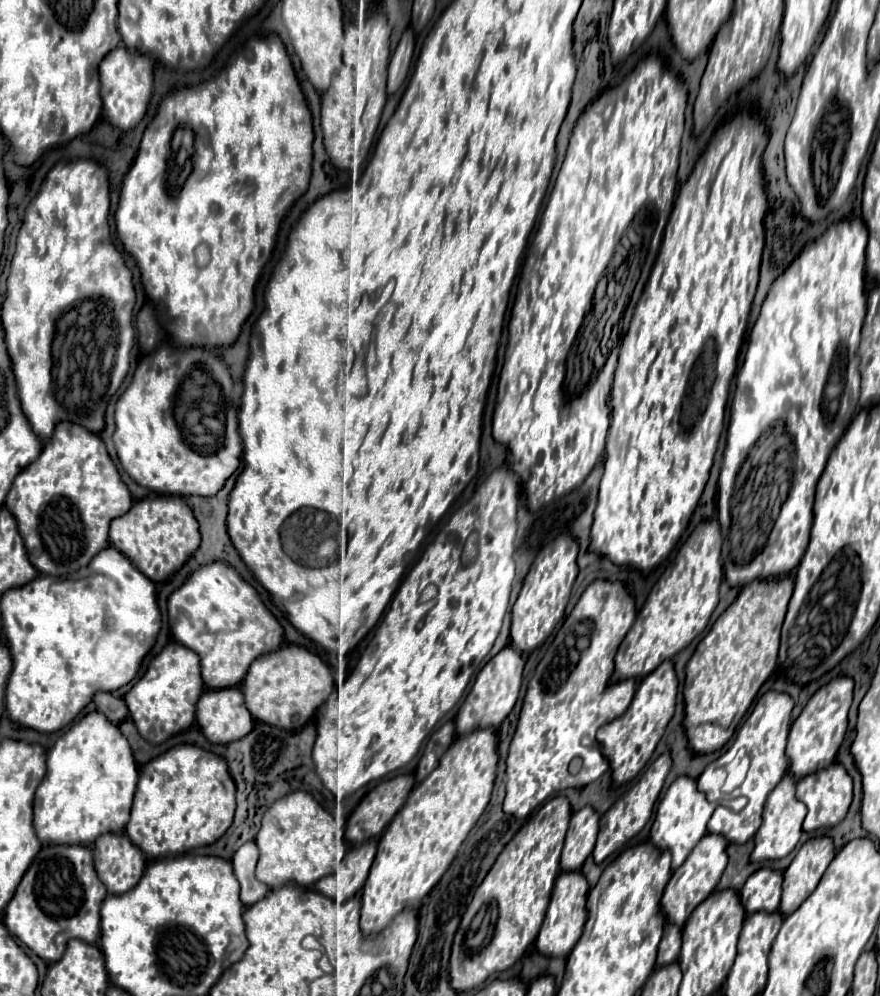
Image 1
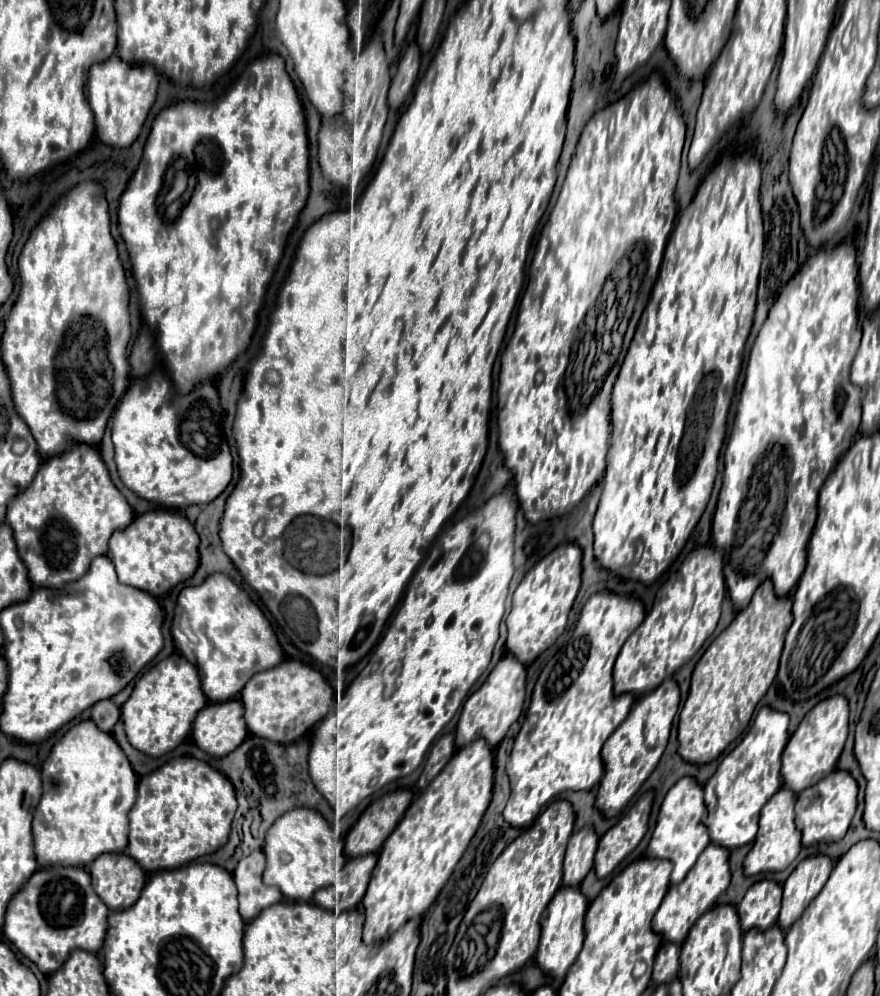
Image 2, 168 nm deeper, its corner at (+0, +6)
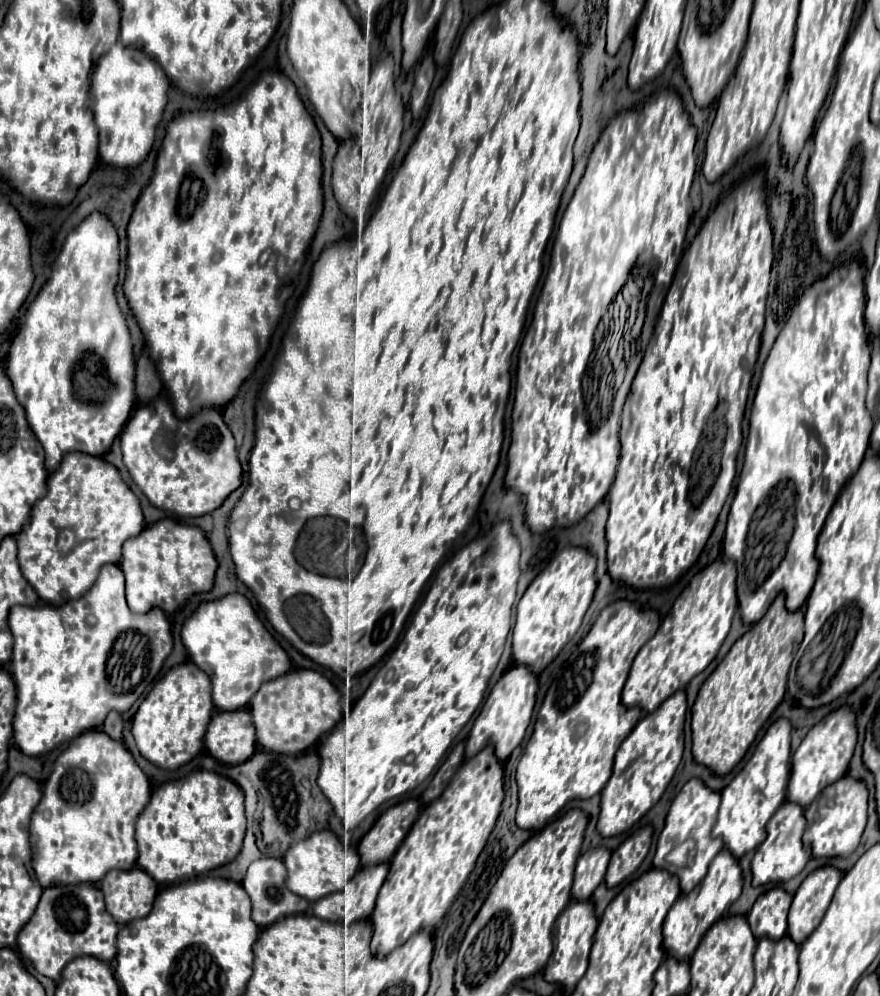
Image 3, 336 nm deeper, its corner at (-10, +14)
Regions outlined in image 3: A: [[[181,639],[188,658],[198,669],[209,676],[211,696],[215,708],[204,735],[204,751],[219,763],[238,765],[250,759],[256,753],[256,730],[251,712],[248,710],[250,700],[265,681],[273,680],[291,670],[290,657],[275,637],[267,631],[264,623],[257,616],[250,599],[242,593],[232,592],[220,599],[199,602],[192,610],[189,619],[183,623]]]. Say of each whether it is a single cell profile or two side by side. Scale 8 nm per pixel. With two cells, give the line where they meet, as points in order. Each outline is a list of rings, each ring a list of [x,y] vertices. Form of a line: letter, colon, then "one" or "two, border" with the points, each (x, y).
A: two, border (247, 708), (236, 708), (232, 711), (215, 710)

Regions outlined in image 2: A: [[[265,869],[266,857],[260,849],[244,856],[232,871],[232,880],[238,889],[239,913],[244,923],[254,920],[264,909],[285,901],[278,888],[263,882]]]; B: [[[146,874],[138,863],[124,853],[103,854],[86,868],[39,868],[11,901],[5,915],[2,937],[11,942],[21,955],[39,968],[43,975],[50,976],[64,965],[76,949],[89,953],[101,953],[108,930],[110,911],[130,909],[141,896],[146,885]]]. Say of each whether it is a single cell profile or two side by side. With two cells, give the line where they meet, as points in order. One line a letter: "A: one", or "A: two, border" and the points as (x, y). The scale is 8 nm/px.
A: one
B: two, border (87, 869), (92, 889), (110, 910)

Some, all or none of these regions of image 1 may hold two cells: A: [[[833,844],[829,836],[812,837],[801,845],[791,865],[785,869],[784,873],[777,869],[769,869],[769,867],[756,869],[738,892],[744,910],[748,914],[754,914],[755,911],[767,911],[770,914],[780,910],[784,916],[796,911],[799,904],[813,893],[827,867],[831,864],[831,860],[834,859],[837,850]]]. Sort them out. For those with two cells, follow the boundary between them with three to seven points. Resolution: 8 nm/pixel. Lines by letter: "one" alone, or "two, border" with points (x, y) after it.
A: two, border (784, 873), (778, 904), (779, 909)

